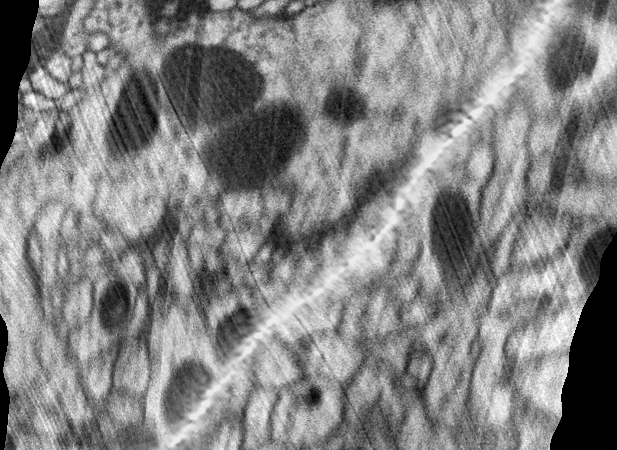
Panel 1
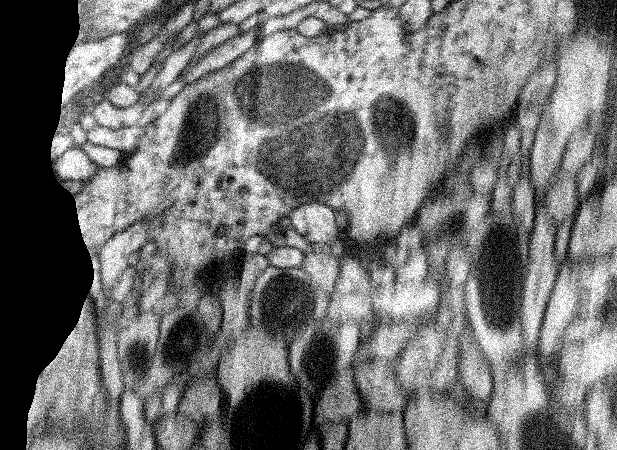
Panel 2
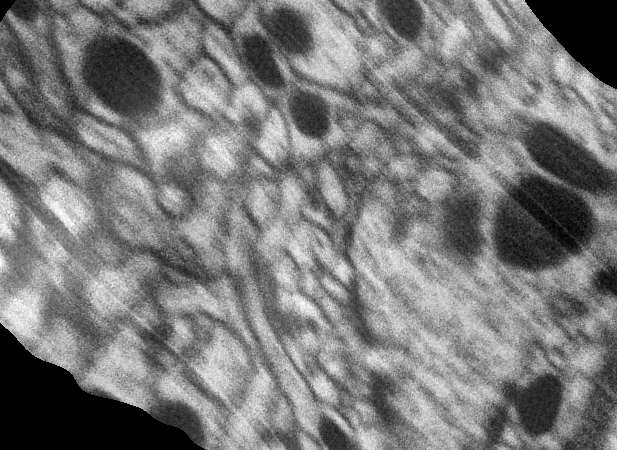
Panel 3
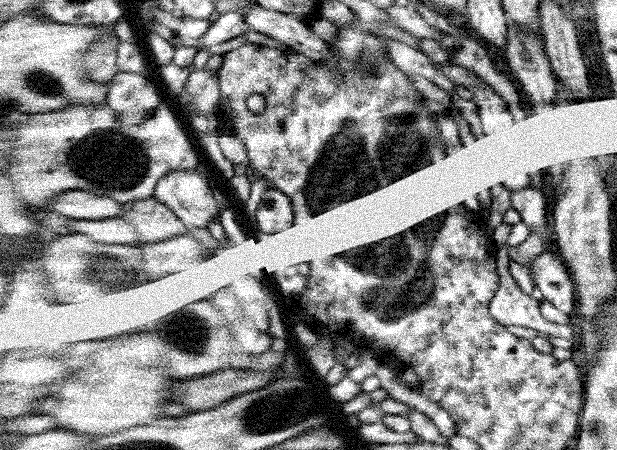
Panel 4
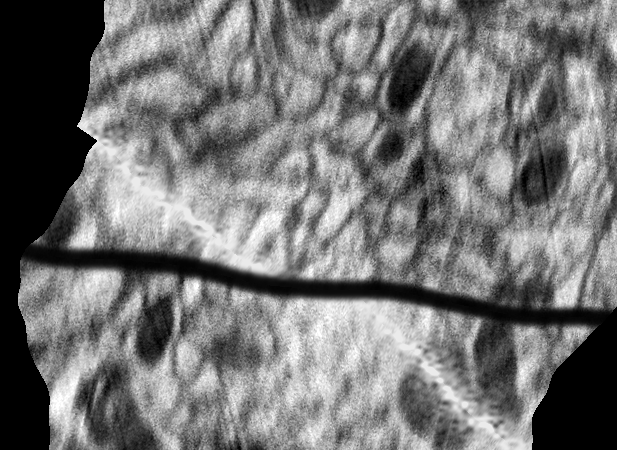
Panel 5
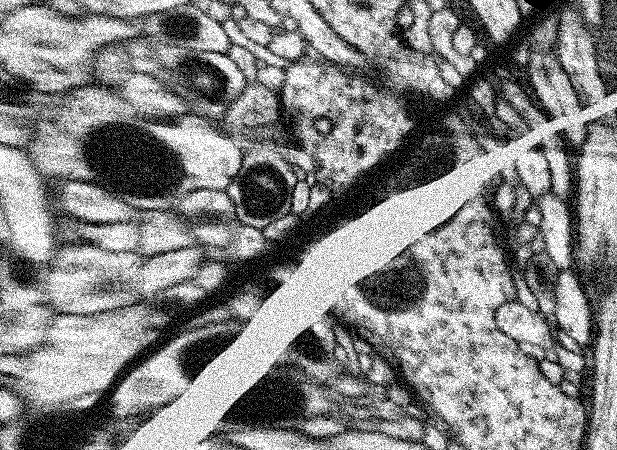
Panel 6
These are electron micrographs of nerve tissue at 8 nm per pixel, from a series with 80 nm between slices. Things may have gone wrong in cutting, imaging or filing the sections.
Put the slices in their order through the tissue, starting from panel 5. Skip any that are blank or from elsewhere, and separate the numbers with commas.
5, 3, 1, 2, 6, 4

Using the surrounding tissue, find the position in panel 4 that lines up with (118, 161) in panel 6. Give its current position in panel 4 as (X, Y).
(94, 164)

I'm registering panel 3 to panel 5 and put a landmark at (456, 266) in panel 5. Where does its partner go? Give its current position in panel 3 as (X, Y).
(432, 110)

